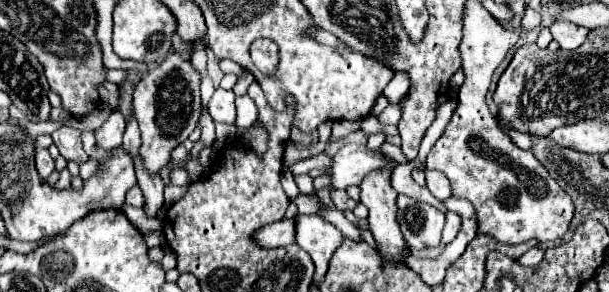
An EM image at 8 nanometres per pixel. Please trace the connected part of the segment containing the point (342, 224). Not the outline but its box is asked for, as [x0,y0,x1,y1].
[319,208,362,241]

